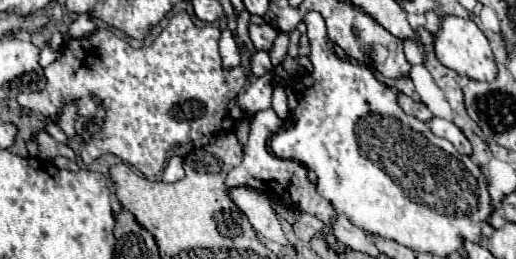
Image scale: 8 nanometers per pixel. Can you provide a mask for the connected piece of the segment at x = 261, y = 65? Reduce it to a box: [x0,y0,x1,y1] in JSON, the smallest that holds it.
[249,50,273,78]

